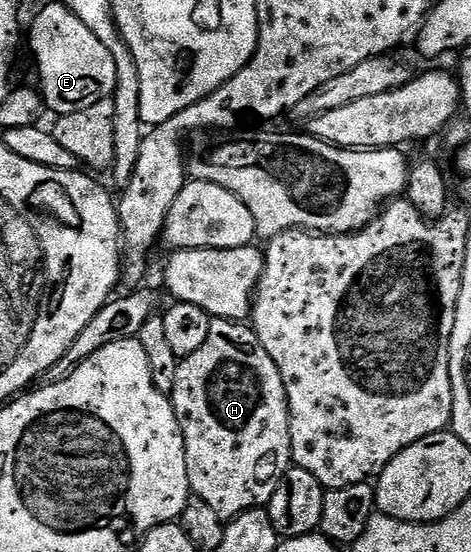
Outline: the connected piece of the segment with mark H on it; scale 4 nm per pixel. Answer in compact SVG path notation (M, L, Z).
M211 320L208 339L200 351L181 358L176 371L176 387L169 393L174 414L184 435L184 455L190 492L204 499L224 523L249 509L269 506L280 479L292 467L290 459L290 408L272 355L264 351L249 324Z

